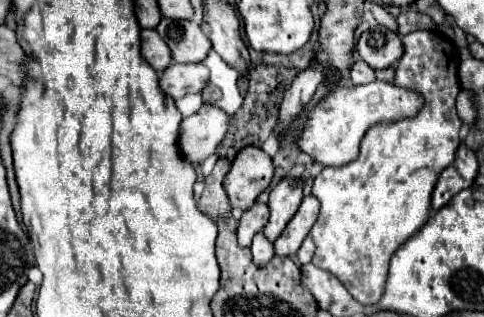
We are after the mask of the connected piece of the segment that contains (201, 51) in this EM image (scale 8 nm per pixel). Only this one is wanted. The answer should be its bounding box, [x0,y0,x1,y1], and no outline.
[157,17,211,63]

